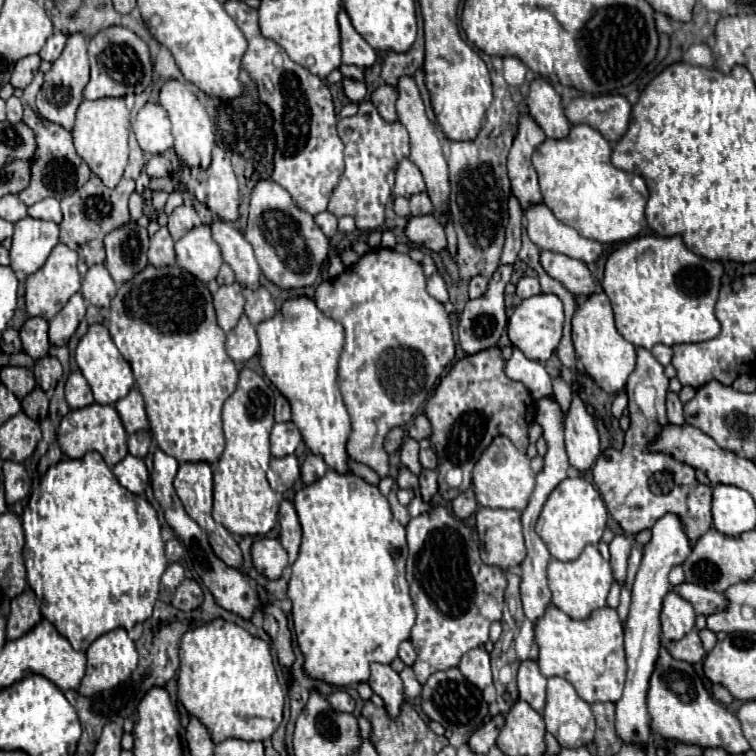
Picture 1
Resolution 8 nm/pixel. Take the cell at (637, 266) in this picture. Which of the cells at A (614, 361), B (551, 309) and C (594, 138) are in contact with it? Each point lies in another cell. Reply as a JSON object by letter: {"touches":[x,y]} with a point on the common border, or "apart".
{"A":{"touches":[614,321]},"B":"apart","C":{"touches":[626,240]}}

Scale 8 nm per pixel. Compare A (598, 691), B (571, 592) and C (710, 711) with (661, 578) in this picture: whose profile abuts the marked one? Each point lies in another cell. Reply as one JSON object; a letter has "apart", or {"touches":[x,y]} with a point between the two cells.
{"A":{"touches":[626,664]},"B":"apart","C":{"touches":[648,686]}}

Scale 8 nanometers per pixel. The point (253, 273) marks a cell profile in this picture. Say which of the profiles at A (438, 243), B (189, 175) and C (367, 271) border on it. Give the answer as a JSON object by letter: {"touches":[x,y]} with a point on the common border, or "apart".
{"A":"apart","B":{"touches":[223,221]},"C":"apart"}

